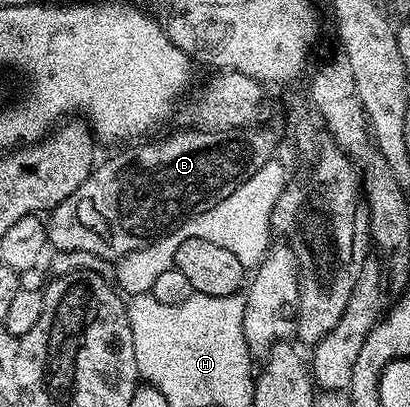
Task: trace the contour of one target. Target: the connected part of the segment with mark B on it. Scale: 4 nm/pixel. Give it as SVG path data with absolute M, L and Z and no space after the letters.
M247 126L228 132L174 132L163 140L132 149L119 160L106 160L103 164L101 161L90 177L49 213L46 230L49 247L59 248L62 252L87 252L90 256L117 262L129 252L143 248L147 242L165 236L176 222L204 214L213 201L232 194L236 186L248 182L248 178L275 155L273 134L258 127Z

